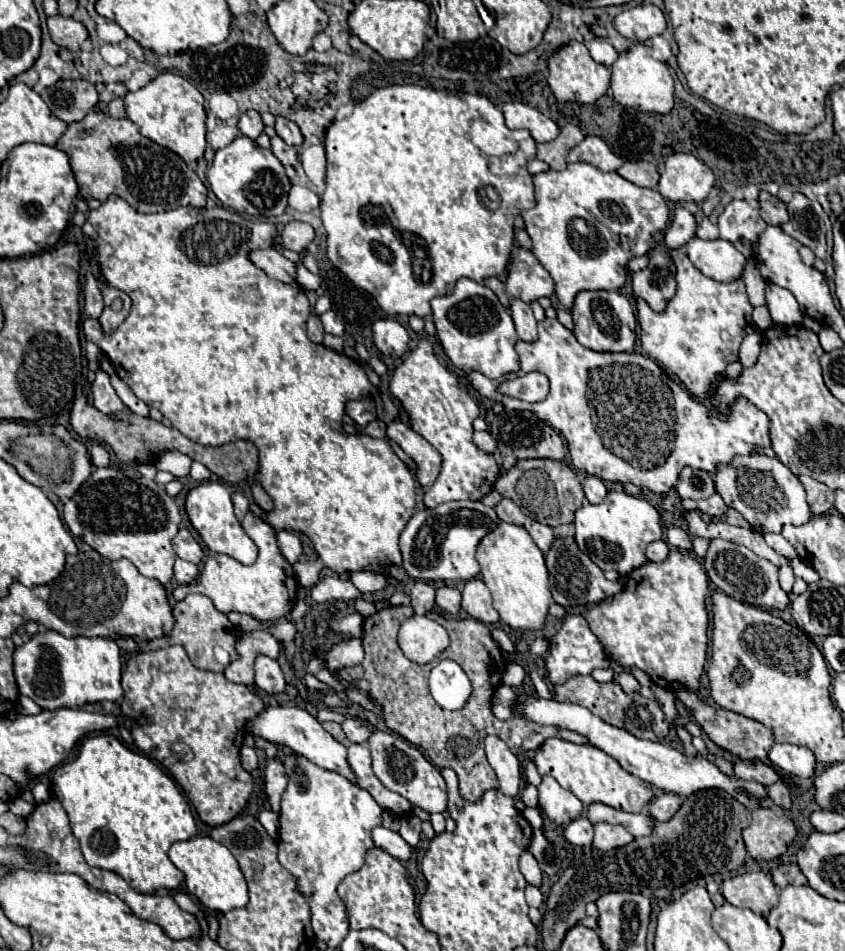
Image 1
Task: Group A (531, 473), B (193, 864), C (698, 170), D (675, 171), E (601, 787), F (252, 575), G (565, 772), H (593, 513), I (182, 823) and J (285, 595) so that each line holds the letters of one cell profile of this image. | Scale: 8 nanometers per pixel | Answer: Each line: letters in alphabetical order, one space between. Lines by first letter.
A
B
C D
E G
F J
H
I

